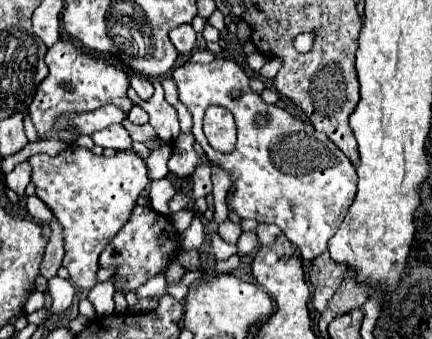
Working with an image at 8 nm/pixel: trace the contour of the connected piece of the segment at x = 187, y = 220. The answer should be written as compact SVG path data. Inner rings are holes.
M178 211L178 213L172 213L170 215L170 221L174 223L174 227L178 227L178 233L186 231L192 223L192 213L190 211Z

